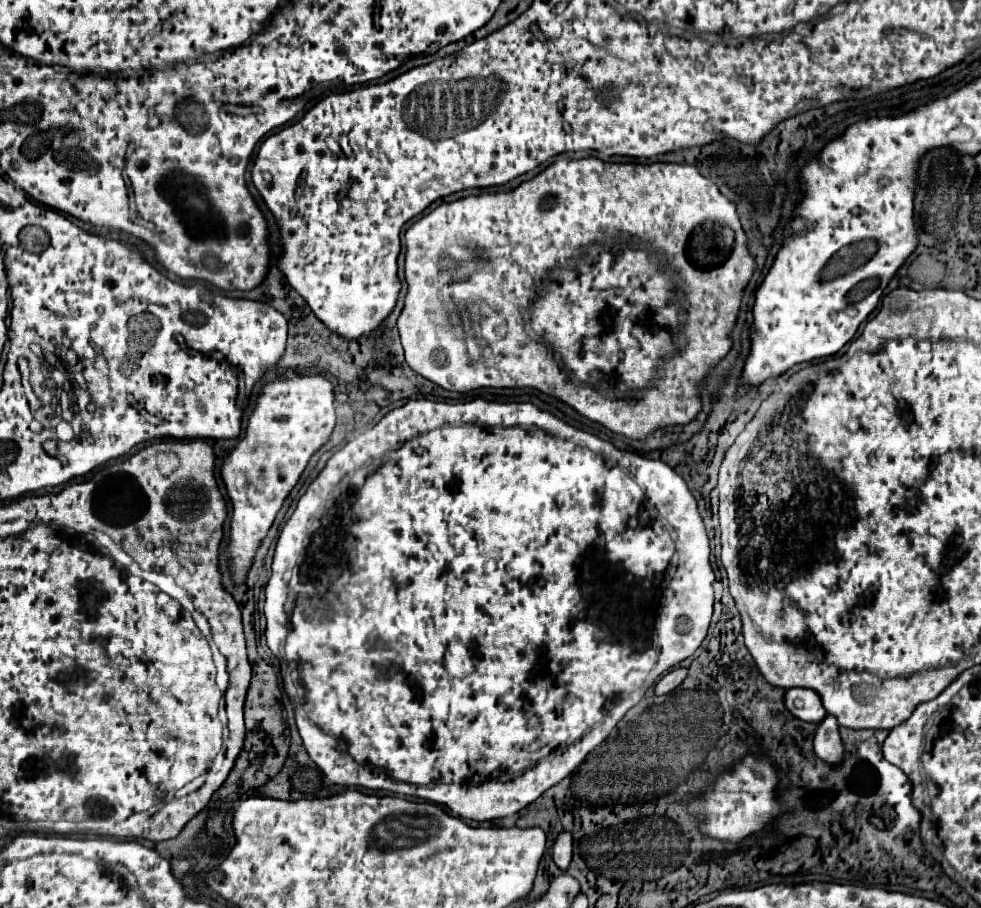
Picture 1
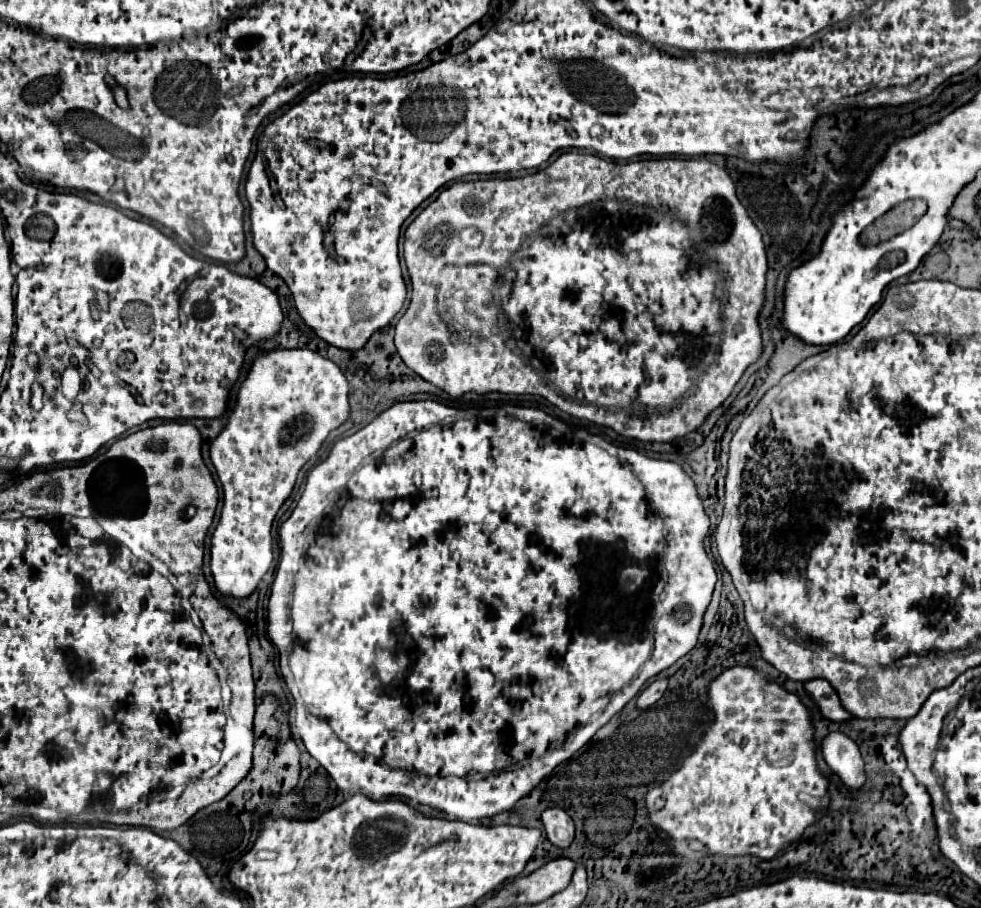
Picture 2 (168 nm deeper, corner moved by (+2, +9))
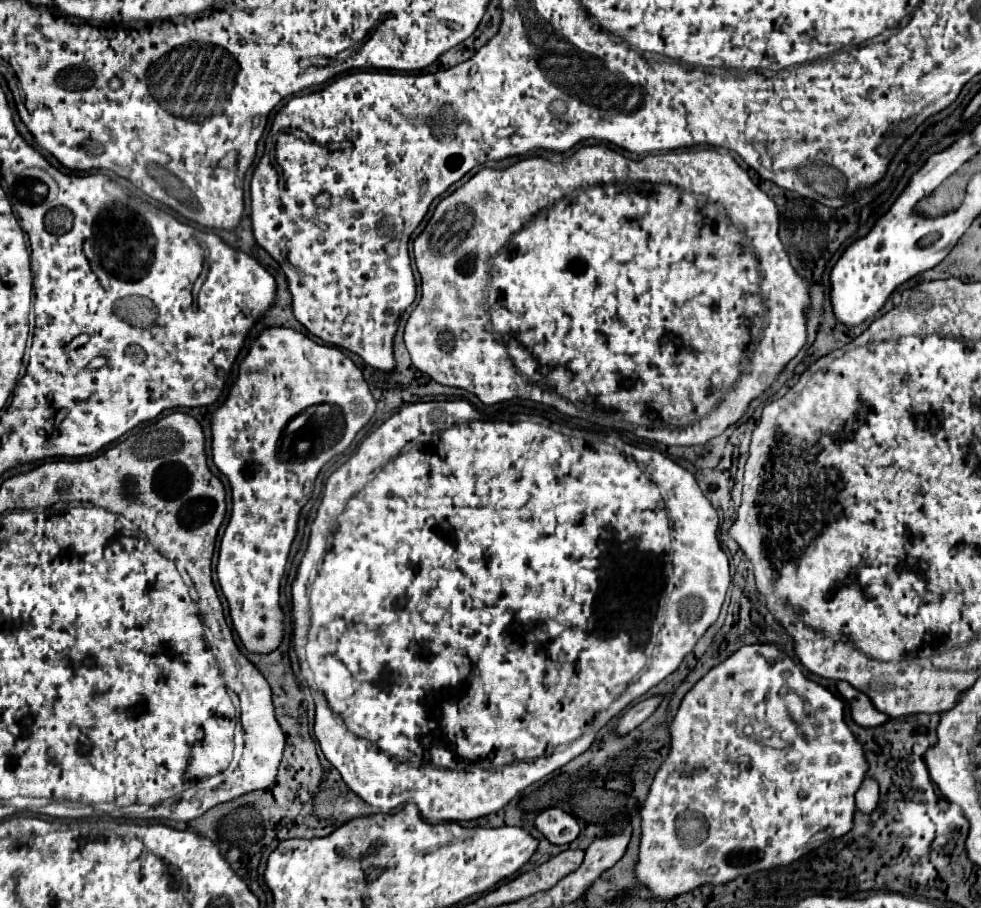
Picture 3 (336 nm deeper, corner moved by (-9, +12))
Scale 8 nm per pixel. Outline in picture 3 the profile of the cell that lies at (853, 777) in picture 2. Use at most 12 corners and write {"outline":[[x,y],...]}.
{"outline":[[868,777],[856,791],[856,807],[870,813],[878,803],[878,781]]}

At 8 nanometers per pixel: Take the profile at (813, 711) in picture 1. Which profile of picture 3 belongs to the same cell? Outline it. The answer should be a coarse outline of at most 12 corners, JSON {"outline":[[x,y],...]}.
{"outline":[[838,681],[838,693],[848,701],[852,719],[876,727],[888,719],[850,683]]}

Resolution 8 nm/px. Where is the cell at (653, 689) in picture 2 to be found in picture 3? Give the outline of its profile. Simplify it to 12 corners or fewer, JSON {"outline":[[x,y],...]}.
{"outline":[[652,695],[630,707],[618,721],[620,735],[638,727],[664,699]]}

